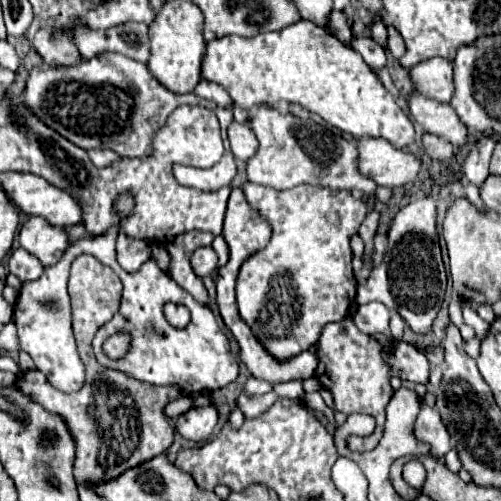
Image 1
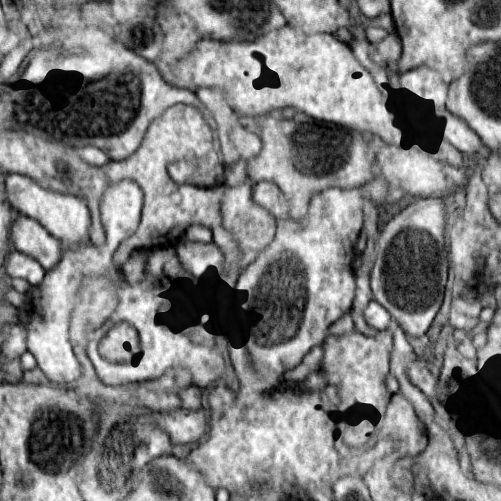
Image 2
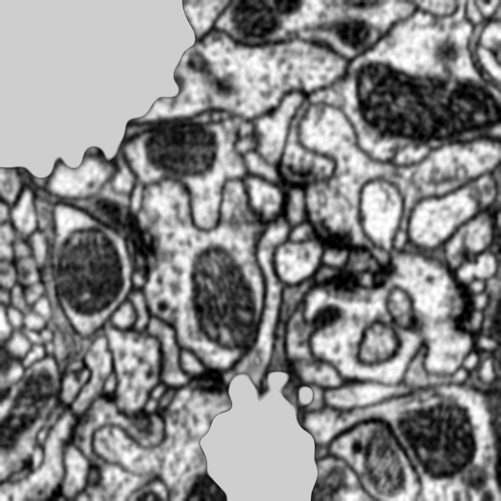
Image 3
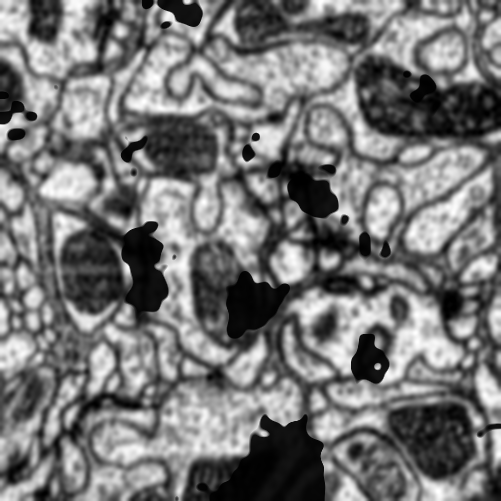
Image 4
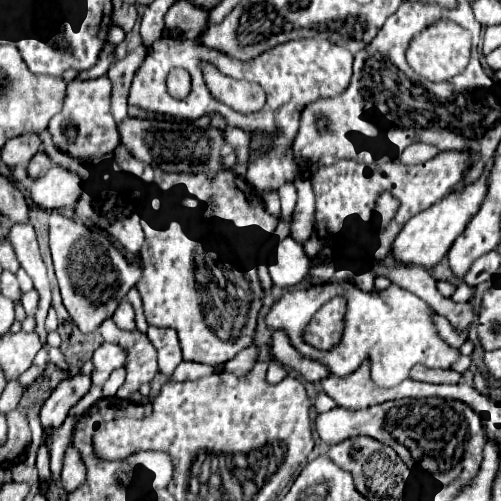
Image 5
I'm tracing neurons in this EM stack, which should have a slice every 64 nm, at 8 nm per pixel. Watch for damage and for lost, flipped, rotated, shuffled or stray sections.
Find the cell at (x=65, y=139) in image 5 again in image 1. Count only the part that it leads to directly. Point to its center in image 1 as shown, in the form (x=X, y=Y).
(x=433, y=78)

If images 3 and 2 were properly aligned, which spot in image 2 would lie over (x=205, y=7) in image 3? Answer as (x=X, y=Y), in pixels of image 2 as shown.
(x=295, y=7)

